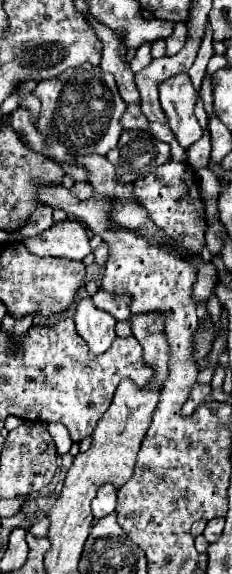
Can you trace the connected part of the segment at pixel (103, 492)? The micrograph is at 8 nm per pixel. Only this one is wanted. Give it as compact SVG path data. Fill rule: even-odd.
M106 483L98 489L96 497L92 499L92 515L96 519L102 519L104 515L110 515L116 509L116 487L112 483Z

